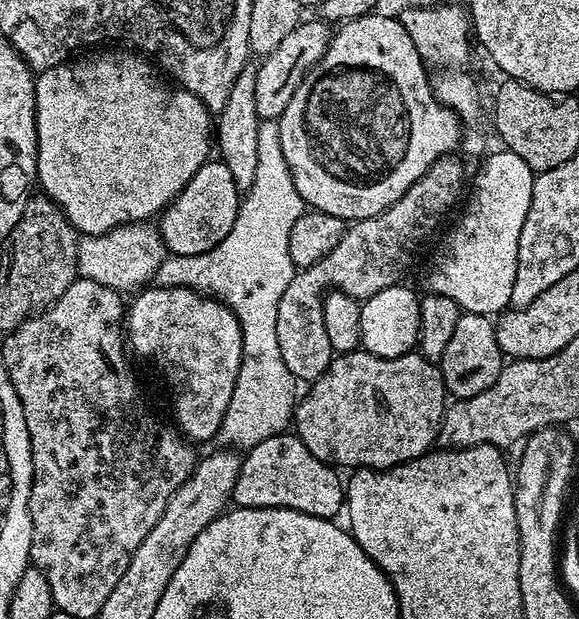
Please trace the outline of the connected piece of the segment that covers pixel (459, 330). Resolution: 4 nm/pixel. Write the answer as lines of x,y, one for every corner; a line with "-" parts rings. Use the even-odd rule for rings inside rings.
461,313
438,365
444,389
453,399
469,398
478,396
478,392
486,392
486,388
490,388
490,384
498,380
502,368
506,365
506,356
498,348
495,321
487,314

